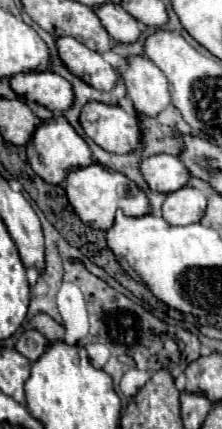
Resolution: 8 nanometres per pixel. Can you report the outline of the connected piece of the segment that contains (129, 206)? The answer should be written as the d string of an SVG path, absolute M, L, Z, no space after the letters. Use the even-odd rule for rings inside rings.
M90 164L86 168L72 170L66 176L64 190L66 190L68 202L72 204L80 220L96 230L108 230L114 224L114 216L118 210L122 210L126 216L136 216L136 218L146 216L150 212L150 200L136 182L126 178L122 172L108 170L100 164Z

